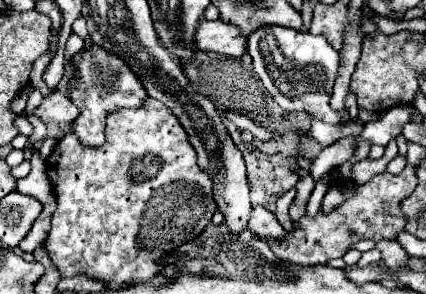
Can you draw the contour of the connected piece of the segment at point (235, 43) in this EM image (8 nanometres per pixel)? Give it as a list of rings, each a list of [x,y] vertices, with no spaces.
[[[200,20],[196,30],[196,48],[238,58],[246,52],[246,38],[222,20]]]

